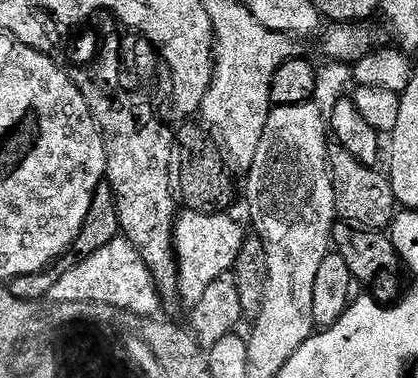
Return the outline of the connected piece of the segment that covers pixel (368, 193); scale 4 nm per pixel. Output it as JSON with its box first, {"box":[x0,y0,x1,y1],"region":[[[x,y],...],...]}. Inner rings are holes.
{"box":[327,144,397,231],"region":[[[335,144],[327,155],[331,165],[331,179],[335,189],[335,212],[342,221],[365,230],[386,231],[397,213],[395,193],[390,177],[378,174],[374,165],[361,164],[344,146]]]}

